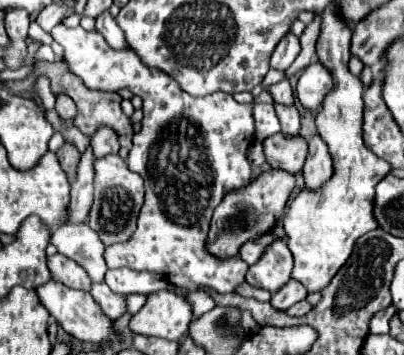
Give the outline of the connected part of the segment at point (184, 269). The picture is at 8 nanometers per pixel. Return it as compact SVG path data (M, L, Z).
M65 24L55 26L51 32L55 42L65 50L65 62L69 70L83 80L91 90L118 92L120 89L131 90L143 98L143 126L133 136L133 148L129 152L127 164L129 170L135 170L145 180L145 204L139 212L137 230L125 244L115 244L105 248L107 268L133 268L133 270L151 270L167 274L167 280L187 292L197 290L217 290L221 294L231 294L239 284L245 282L247 264L241 258L215 258L207 250L207 226L213 218L215 206L231 192L247 186L251 182L251 166L247 162L247 148L253 142L253 106L239 104L231 94L215 92L205 98L187 94L161 70L147 68L139 56L127 50L113 50L99 32L87 32L81 26L67 28Z

